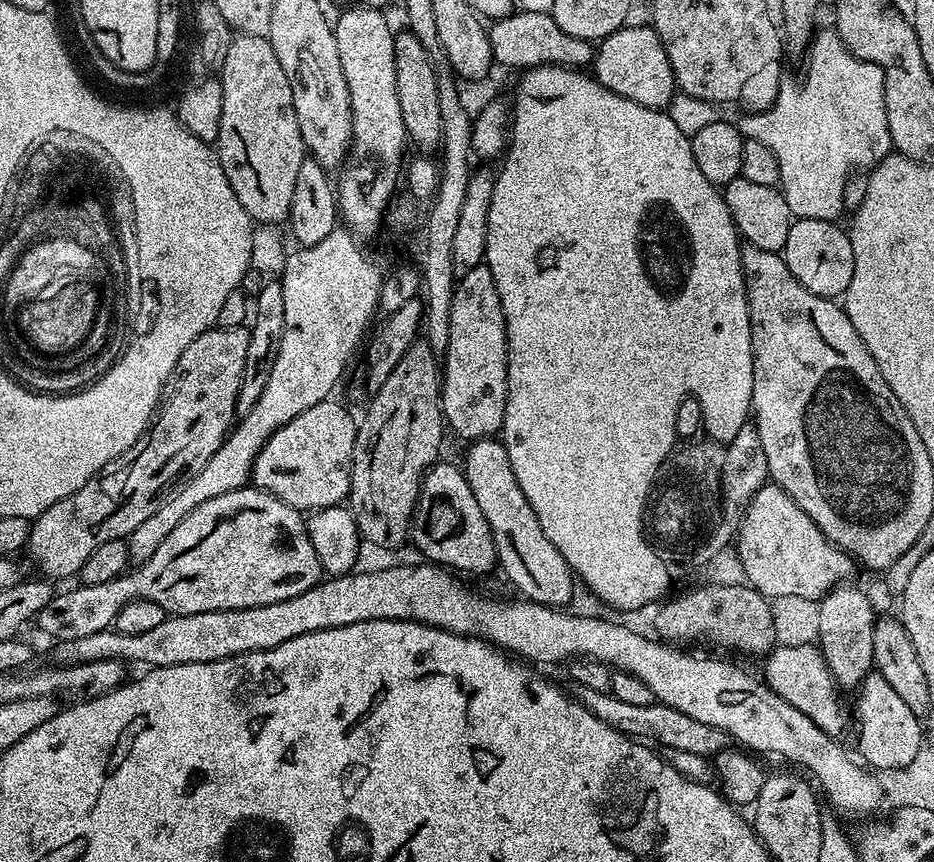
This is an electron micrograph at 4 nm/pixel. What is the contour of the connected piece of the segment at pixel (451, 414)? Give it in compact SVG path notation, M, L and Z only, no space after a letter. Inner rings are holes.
M488 265L474 266L466 275L455 281L453 304L450 306L449 348L442 359L442 383L440 405L444 411L444 423L464 442L487 440L503 429L508 397L508 335L504 329L504 315L494 286L494 274Z

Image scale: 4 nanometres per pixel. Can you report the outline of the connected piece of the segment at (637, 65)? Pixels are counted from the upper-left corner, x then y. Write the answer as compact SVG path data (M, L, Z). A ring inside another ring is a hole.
M634 24L619 28L605 40L599 41L594 52L594 78L606 86L606 90L622 98L630 98L647 108L667 109L672 97L678 92L670 58L666 58L666 50L655 28Z

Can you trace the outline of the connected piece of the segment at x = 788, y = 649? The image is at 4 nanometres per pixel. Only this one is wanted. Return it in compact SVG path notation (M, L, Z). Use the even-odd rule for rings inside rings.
M815 643L798 646L777 646L768 653L763 661L762 679L779 696L786 698L790 706L802 710L826 734L839 737L844 728L844 712L840 709L841 689L836 687L836 679L826 666L824 655Z

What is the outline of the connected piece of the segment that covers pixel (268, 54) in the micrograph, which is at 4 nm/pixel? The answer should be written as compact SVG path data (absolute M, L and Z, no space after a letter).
M237 35L218 79L222 86L222 122L214 151L246 214L257 225L279 225L288 219L298 166L306 159L285 71L265 37Z

